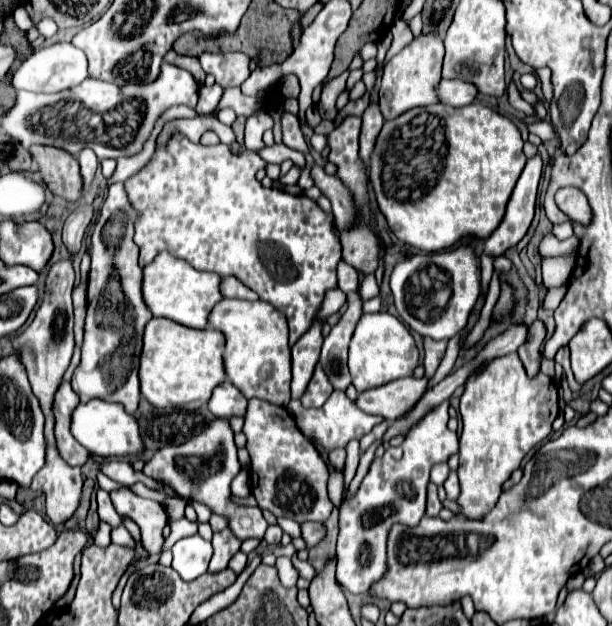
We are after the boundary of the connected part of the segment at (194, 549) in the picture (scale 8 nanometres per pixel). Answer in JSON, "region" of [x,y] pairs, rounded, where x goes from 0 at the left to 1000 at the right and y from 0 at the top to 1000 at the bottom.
{"region":[[[325,853],[296,859],[283,872],[283,901],[299,927],[319,927],[338,914],[345,895],[345,866],[332,863]]]}

